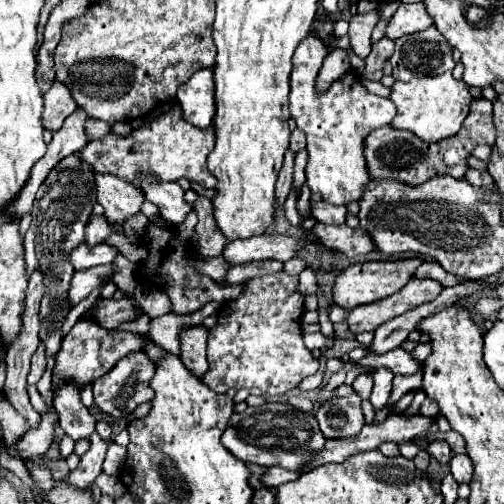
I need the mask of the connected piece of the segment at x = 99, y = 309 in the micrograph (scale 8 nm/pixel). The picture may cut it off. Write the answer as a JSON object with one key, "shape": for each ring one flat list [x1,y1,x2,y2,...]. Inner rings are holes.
{"shape":[[101,299,89,311,89,317,105,329,115,329,121,323,135,319,135,315,137,313,131,299,119,299,119,301]]}

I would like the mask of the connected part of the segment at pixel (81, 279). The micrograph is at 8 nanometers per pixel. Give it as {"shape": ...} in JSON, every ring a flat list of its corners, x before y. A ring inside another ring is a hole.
{"shape":[[99,265,99,267,89,267,73,273,69,295,67,295,67,305,75,307,81,299,85,299,93,289,99,289,103,281,111,279,111,265]]}

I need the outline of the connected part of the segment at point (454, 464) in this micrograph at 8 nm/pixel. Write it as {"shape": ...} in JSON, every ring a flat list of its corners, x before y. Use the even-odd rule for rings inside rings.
{"shape":[[453,455,449,465,451,465,451,473,457,483,471,483,473,461,469,459,469,455]]}

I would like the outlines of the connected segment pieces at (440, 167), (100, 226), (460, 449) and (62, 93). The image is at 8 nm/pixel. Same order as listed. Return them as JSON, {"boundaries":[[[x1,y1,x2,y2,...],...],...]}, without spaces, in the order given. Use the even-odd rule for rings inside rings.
{"boundaries":[[[485,97,473,99,471,105,469,105,469,115,465,117,463,127,459,129,459,133,445,139,445,141,437,141,437,143,425,143,419,137,413,137,413,133,399,131,399,129,393,129,389,125,379,127,373,133,369,133,369,137,365,137,365,151,363,153,365,153,369,175,373,179,395,179,395,181,401,181,401,183,407,183,407,185,421,185,427,179,433,179,433,177,439,177,439,175,451,175,455,179,461,179,465,175,465,169,467,169,465,159,469,157,471,149,475,145,481,145,481,143,495,145,495,129,493,129,493,117,491,115,493,115,493,107,491,107,489,99,485,99]],[[91,215,89,223,85,225,85,243,93,247,93,245,101,243,105,237,109,237,111,233,113,233,113,229,109,227,109,223,107,223,107,219,103,215,101,217]],[[447,431,447,433,437,433,437,435,433,435,431,437,431,441,441,441,441,439,445,439,445,441,449,441,449,445,451,445,451,449,453,449,453,453,467,453,467,447,465,447,465,439,457,433,457,431]],[[55,81,51,85,51,89,43,95,43,129,49,131,57,131,63,121,77,109,69,89,65,85,61,85,59,81]]]}

